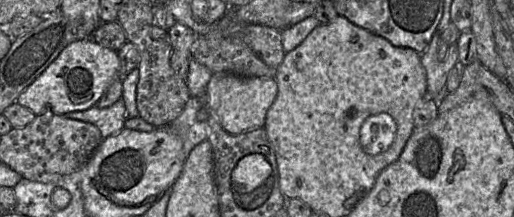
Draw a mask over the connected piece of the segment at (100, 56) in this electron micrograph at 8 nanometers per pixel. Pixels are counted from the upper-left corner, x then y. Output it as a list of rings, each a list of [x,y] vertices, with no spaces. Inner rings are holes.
[[[92,38],[75,41],[65,47],[58,57],[18,96],[16,102],[35,116],[46,112],[63,115],[84,111],[103,96],[119,75],[118,52],[105,48]]]

